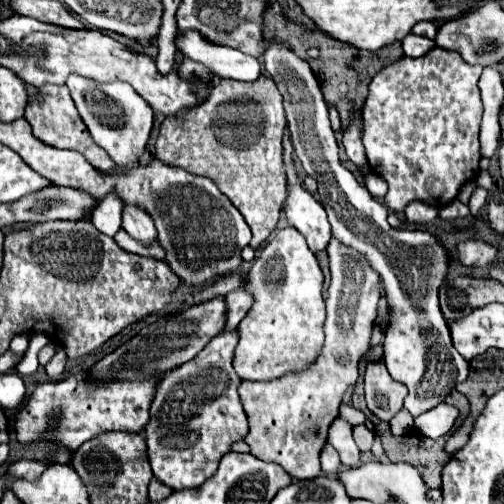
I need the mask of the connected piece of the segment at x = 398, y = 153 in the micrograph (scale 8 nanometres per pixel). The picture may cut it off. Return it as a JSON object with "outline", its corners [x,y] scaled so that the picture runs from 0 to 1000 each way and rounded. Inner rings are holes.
{"outline":[[[861,93],[829,117],[798,113],[742,149],[718,216],[718,280],[734,335],[774,371],[762,391],[770,415],[802,419],[817,399],[881,411],[929,359],[948,351],[956,312],[948,280],[952,145],[956,133],[925,125],[909,101]]]}

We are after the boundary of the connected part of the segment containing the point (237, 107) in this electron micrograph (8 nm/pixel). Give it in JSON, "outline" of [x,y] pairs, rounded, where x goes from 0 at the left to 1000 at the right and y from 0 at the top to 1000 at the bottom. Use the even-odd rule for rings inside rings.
{"outline":[[[516,149],[500,165],[437,157],[397,216],[329,232],[310,280],[310,312],[385,347],[417,351],[468,407],[500,454],[496,490],[512,494],[548,454],[563,407],[567,351],[560,335],[560,260],[567,228],[544,161]]]}

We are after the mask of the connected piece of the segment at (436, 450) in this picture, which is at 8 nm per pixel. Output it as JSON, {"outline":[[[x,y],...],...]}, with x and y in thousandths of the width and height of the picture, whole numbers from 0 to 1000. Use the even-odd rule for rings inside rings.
{"outline":[[[722,812],[734,835],[742,839],[746,863],[754,867],[762,895],[778,919],[813,919],[825,927],[845,958],[849,970],[873,966],[873,935],[877,923],[893,911],[893,903],[881,895],[885,867],[873,867],[869,875],[845,871],[829,855],[810,855],[798,867],[782,867],[774,859],[774,843],[754,835],[746,823],[738,823],[730,812]]]}

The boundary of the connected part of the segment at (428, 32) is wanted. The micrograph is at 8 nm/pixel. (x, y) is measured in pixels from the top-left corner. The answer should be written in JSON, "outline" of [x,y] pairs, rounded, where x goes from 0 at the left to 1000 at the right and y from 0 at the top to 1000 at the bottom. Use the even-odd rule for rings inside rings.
{"outline":[[[837,42],[837,46],[825,46],[825,50],[821,50],[817,65],[861,77],[861,73],[865,73],[865,65],[869,65],[869,50],[865,50],[865,46],[857,46],[857,42]]]}

